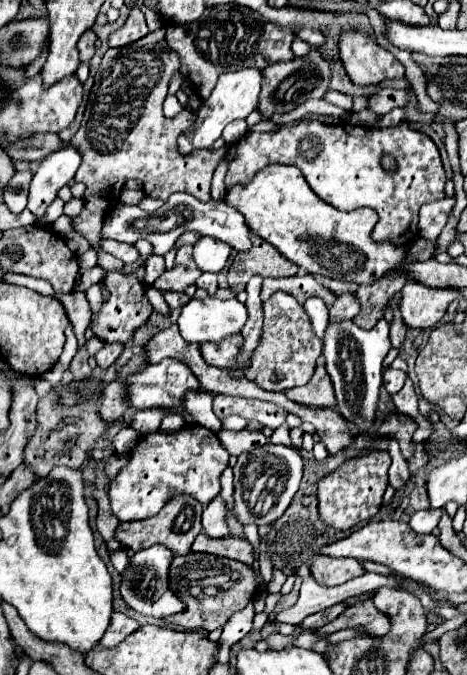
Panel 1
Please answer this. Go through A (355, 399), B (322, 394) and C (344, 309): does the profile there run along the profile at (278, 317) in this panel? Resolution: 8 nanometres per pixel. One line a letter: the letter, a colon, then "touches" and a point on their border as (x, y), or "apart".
A: touches (322, 350)
B: touches (306, 382)
C: apart

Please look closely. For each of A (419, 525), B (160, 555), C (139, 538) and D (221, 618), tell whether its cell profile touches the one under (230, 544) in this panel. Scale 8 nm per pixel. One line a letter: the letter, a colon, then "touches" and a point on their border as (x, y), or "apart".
A: apart
B: apart
C: touches (194, 540)
D: touches (222, 556)

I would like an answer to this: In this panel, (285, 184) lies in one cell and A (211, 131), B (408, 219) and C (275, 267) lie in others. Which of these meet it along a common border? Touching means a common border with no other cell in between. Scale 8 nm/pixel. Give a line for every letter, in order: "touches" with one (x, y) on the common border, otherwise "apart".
A: apart
B: touches (326, 201)
C: touches (278, 250)

